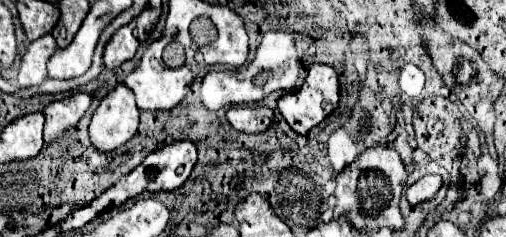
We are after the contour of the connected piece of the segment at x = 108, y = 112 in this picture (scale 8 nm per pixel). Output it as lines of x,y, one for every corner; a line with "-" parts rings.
117,84
101,98
101,104
93,112
89,136
95,148
109,152
125,144
137,132
137,124
139,108
135,96
125,84

